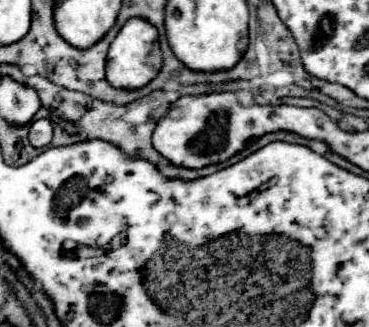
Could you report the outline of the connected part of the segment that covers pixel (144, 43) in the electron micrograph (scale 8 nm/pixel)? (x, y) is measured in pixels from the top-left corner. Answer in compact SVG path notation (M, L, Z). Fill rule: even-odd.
M131 17L119 29L117 37L113 39L113 43L109 47L107 81L111 81L111 85L119 85L121 89L137 89L157 77L161 63L163 63L163 59L161 59L161 49L159 49L159 41L157 41L157 27L151 25L143 17Z

